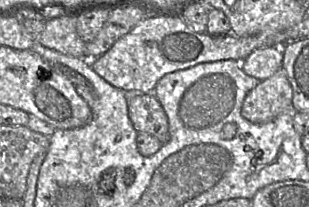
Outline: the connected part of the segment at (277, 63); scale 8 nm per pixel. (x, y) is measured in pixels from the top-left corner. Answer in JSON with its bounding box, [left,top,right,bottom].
[241,47,283,80]

